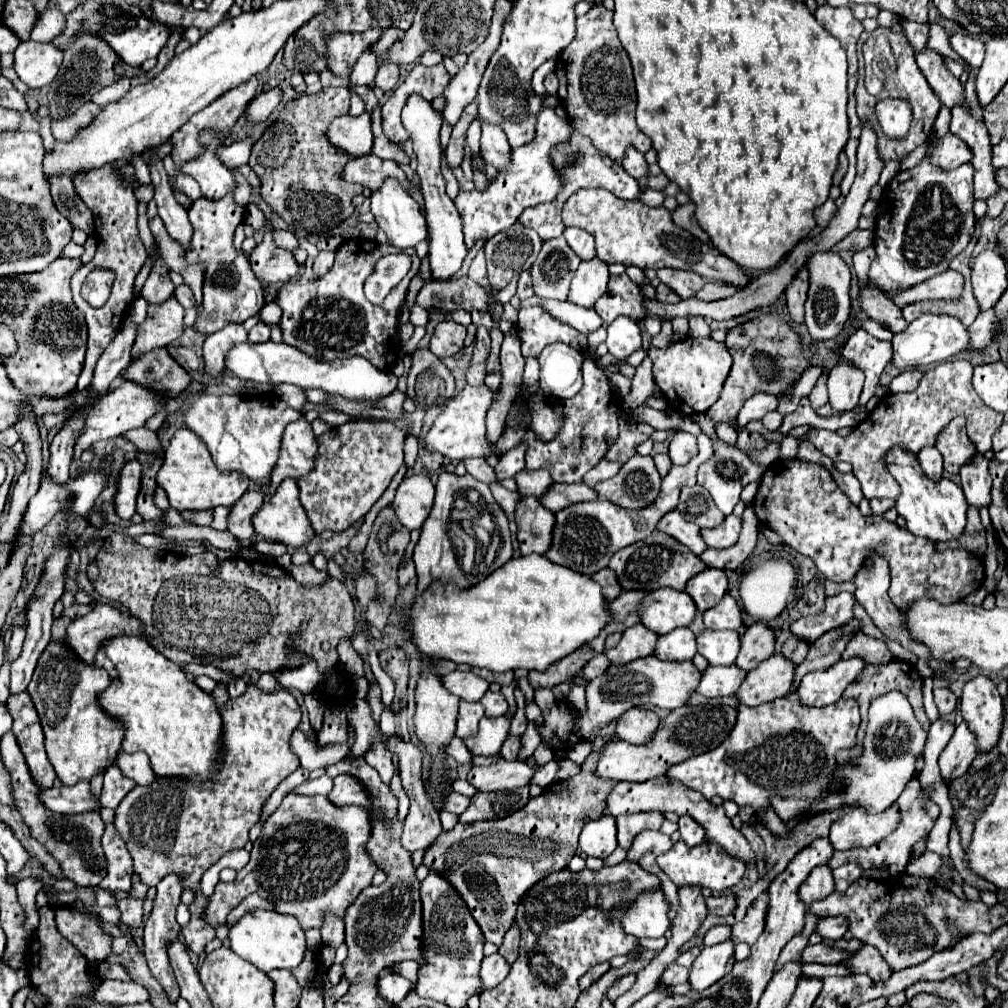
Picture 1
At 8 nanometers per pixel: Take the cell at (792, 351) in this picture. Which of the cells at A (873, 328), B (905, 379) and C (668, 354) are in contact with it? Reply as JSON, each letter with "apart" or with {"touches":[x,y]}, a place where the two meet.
{"A":"apart","B":"apart","C":{"touches":[725,377]}}

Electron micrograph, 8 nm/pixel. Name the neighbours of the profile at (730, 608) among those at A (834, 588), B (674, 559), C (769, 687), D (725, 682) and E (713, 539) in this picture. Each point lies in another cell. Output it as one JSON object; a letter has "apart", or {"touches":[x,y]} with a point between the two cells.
{"A":"apart","B":"apart","C":"apart","D":"apart","E":"apart"}

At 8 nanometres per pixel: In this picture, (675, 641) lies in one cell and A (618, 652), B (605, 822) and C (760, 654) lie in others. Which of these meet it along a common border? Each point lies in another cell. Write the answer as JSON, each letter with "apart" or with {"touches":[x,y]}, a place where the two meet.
{"A":{"touches":[657,644]},"B":"apart","C":"apart"}

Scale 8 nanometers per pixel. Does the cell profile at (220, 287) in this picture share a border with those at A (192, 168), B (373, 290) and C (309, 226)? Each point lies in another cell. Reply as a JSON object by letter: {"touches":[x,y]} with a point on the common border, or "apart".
{"A":{"touches":[217,199]},"B":"apart","C":"apart"}

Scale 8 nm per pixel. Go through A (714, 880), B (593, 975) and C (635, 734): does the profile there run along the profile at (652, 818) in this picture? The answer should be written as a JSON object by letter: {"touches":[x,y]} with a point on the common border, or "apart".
{"A":"apart","B":"apart","C":"apart"}

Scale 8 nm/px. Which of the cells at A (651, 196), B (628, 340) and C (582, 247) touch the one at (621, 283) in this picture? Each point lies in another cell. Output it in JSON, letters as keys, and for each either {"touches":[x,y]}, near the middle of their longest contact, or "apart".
{"A":"apart","B":{"touches":[626,317]},"C":"apart"}

